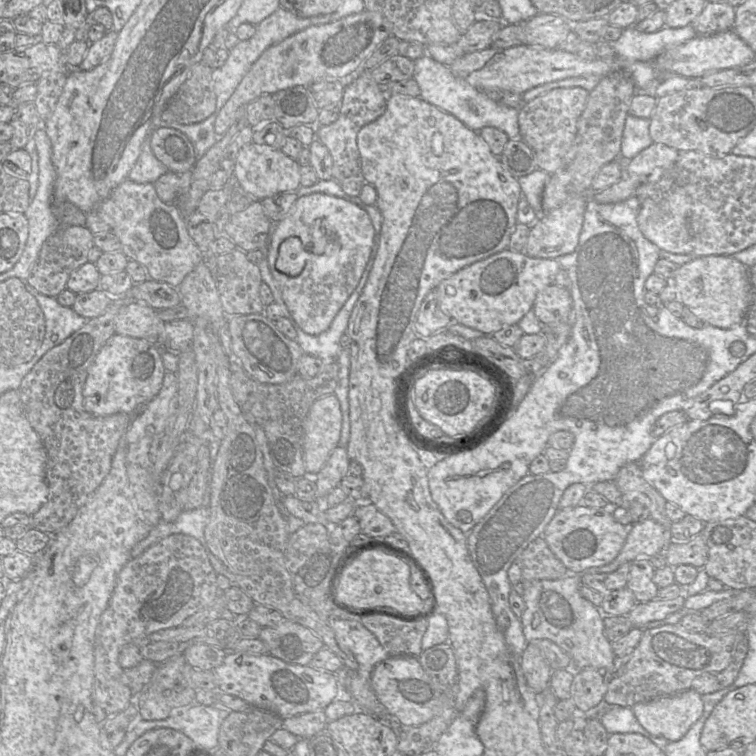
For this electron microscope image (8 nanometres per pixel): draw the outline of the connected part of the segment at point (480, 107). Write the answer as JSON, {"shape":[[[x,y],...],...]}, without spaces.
{"shape":[[[428,53],[414,60],[413,79],[420,88],[419,97],[453,115],[468,128],[478,132],[484,127],[494,127],[505,132],[509,141],[521,139],[518,109],[496,102],[486,92],[455,76],[449,67],[437,62]]]}

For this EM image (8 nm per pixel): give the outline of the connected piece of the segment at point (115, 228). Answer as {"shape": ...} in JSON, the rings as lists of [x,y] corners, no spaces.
{"shape":[[[129,178],[115,187],[96,207],[95,212],[109,226],[129,260],[142,264],[149,280],[165,282],[177,287],[203,260],[203,251],[190,237],[186,219],[174,203],[165,203],[151,183],[136,183]]]}

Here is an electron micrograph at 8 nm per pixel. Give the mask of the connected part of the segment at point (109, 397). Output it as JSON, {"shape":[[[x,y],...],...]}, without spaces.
{"shape":[[[114,334],[101,347],[89,368],[83,387],[84,408],[94,416],[108,416],[119,412],[132,414],[137,407],[156,396],[162,387],[165,372],[158,342]]]}

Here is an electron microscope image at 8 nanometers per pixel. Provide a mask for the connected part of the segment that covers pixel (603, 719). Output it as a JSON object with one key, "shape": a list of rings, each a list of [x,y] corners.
{"shape":[[[608,706],[599,715],[599,720],[609,734],[614,733],[637,733],[648,738],[662,750],[670,743],[669,740],[650,734],[637,721],[630,707]]]}

